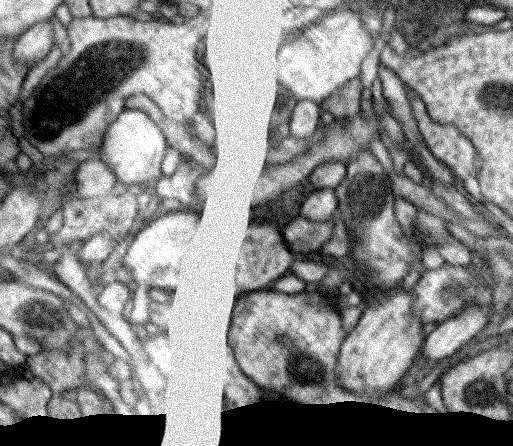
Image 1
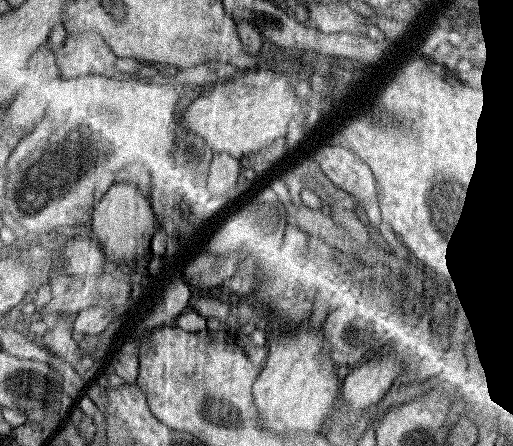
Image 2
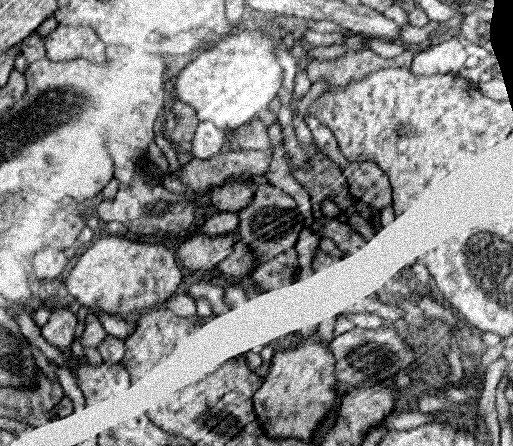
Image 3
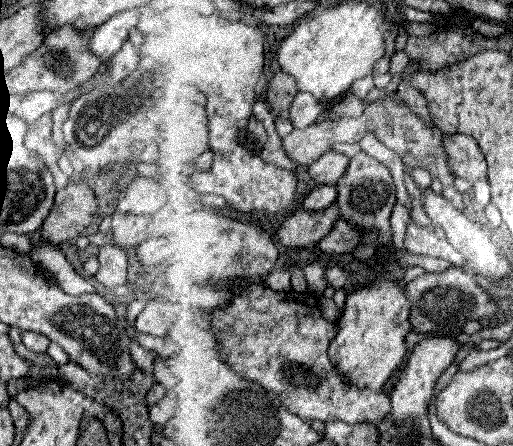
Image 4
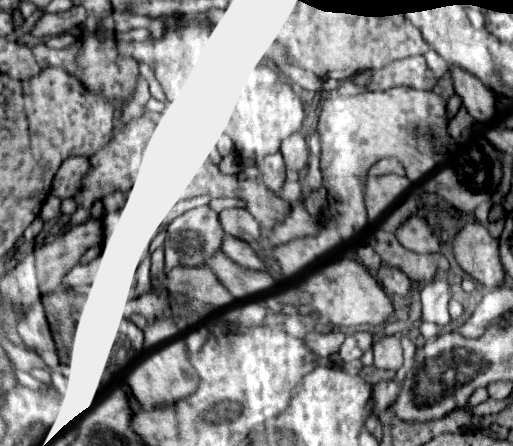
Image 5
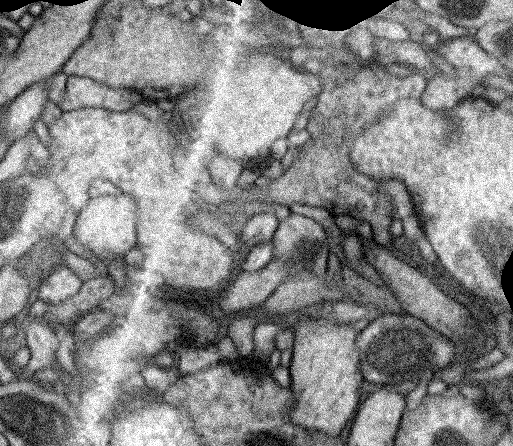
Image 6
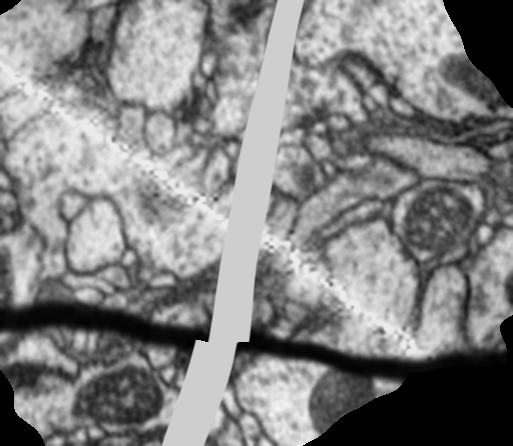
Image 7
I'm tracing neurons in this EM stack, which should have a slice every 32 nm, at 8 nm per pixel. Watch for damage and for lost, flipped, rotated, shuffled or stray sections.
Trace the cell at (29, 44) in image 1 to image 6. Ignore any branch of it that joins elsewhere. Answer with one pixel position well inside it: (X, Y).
(26, 108)

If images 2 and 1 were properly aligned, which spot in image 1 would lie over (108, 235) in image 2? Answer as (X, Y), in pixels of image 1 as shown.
(121, 158)

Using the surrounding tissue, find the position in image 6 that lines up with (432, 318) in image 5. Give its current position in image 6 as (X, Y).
(47, 364)

